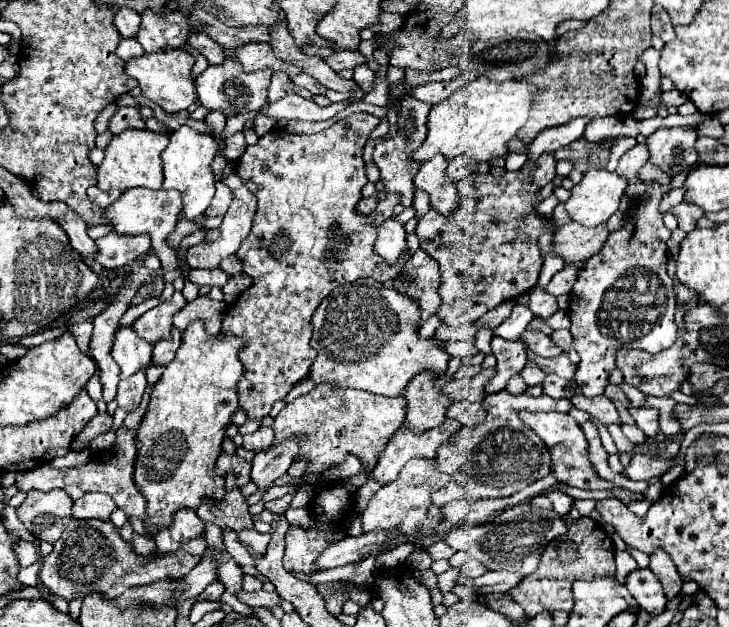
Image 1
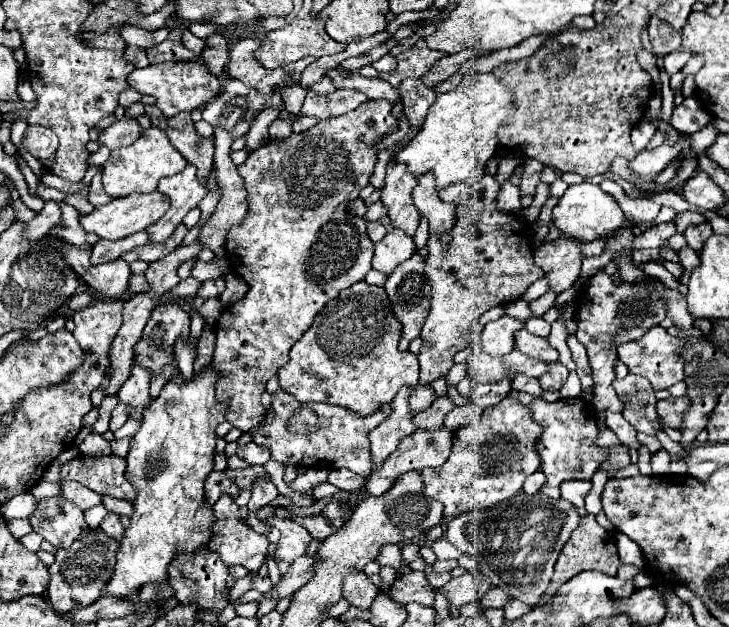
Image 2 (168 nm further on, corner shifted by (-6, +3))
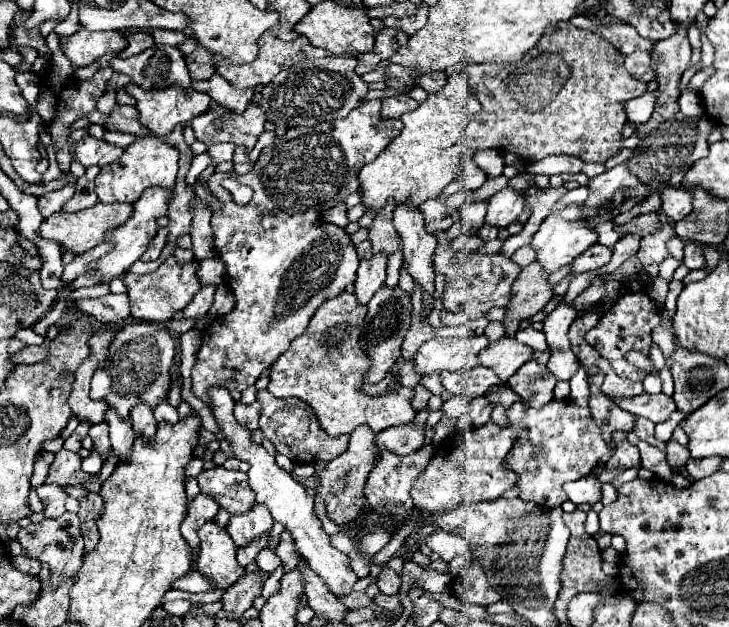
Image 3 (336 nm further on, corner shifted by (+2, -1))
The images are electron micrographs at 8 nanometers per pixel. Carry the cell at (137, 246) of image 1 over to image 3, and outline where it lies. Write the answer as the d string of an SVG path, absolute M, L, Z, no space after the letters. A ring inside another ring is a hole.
M102 242L102 244L98 244L96 248L92 248L90 252L84 252L84 254L80 254L80 256L76 256L70 264L64 266L62 280L64 280L64 282L72 282L72 280L76 280L80 274L84 274L84 268L86 268L90 262L98 260L98 258L104 256L108 250L112 250L112 244Z

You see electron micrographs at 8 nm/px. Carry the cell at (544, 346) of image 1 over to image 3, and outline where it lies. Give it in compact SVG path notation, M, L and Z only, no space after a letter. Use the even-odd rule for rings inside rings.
M500 338L480 352L480 366L492 368L502 384L528 360L532 360L532 350L516 338Z

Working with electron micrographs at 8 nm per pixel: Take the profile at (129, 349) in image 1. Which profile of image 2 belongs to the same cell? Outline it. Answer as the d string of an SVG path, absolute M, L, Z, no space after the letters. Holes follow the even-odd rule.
M132 364L132 372L118 392L118 400L126 402L130 406L130 418L134 418L136 410L140 406L148 404L148 400L150 400L150 394L148 394L150 376L152 374L148 368L142 368L140 364Z

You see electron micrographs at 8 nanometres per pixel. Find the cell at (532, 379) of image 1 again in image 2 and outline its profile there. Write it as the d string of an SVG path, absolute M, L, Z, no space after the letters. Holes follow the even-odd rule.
M516 376L512 380L512 388L520 390L520 392L528 392L532 396L542 396L540 382L538 382L538 378L532 378L532 376Z

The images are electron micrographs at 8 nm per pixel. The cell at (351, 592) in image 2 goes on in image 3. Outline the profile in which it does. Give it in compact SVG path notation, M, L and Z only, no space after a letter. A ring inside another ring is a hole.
M210 386L206 394L210 398L212 414L216 418L216 424L220 428L220 432L224 434L224 438L228 440L234 458L250 464L248 484L250 484L250 488L256 494L256 502L262 504L262 506L266 506L268 512L270 512L270 516L276 522L280 522L292 534L298 552L306 558L306 562L310 564L310 568L330 586L330 590L336 596L348 594L352 590L354 582L358 580L358 576L354 574L354 570L348 564L350 558L344 552L336 550L330 544L330 536L324 532L322 522L314 514L314 496L310 496L304 486L300 486L296 480L292 480L292 476L276 464L274 456L270 456L260 444L254 444L252 442L252 432L248 428L242 428L236 422L236 418L234 418L234 406L236 406L236 402L232 400L232 396L230 396L230 392L226 388L222 388L222 386Z

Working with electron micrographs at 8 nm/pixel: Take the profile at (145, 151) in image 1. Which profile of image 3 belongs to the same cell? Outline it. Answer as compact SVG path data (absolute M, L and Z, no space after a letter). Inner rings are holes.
M144 136L136 138L136 142L124 150L118 162L100 168L100 174L96 176L96 194L104 204L112 202L134 204L142 196L142 192L150 186L160 186L172 193L176 174L178 174L178 150L172 144L164 142L162 138Z

